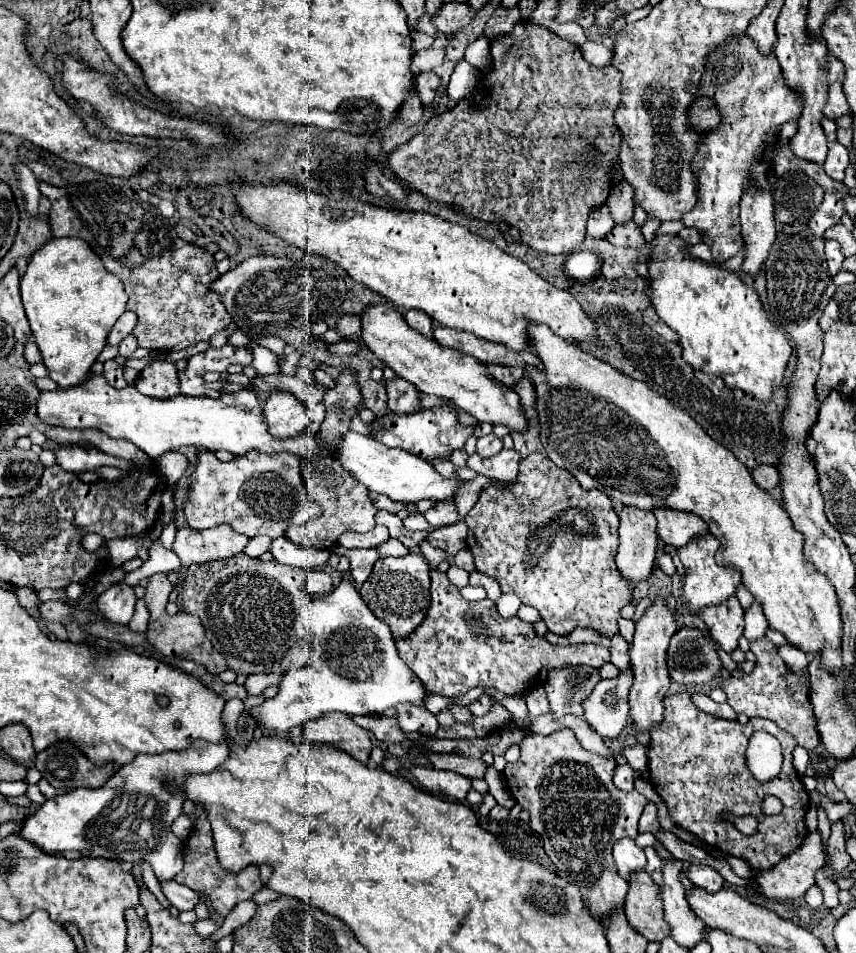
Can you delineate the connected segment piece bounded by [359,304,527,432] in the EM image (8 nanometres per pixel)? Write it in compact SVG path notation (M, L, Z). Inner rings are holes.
M369 304L359 314L359 318L361 340L365 342L365 346L385 366L395 370L399 378L411 382L419 392L447 398L455 402L459 408L467 410L479 422L505 424L511 432L521 432L527 428L523 408L519 406L519 396L511 388L503 386L501 382L495 382L491 374L487 374L487 368L475 358L453 348L443 348L433 338L427 338L417 330L411 330L403 314L397 308L393 308L393 304Z

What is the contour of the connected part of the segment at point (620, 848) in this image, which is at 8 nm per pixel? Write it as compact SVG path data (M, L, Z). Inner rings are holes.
M621 838L619 842L615 842L613 858L615 858L617 870L623 878L627 878L627 874L631 874L635 870L643 870L645 862L647 862L645 852L631 838Z

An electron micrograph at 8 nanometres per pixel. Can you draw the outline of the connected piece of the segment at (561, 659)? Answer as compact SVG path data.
M423 540L419 544L419 548L431 566L431 608L429 608L423 624L411 636L399 638L397 646L399 646L399 656L407 662L407 666L411 666L411 670L415 670L415 674L419 674L419 678L423 678L423 682L427 682L427 690L431 690L431 694L461 696L467 690L477 688L477 686L493 686L505 694L523 694L533 684L537 684L541 680L541 676L551 668L563 668L567 664L601 668L601 664L605 664L609 660L609 648L605 648L605 646L597 646L597 644L555 646L555 644L547 642L545 638L539 638L533 632L533 626L523 622L521 618L517 618L517 616L503 618L497 612L493 600L489 600L489 598L479 600L479 602L465 600L459 594L457 586L453 586L449 582L447 574L443 574L437 568L441 562L447 561L447 555L443 554L443 550L435 550L435 548L427 546L427 540Z

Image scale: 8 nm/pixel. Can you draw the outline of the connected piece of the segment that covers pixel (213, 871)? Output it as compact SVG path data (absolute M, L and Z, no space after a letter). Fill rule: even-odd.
M205 814L199 816L197 824L193 826L193 836L189 836L189 840L185 842L185 868L175 876L175 882L189 886L193 892L207 894L211 910L215 912L215 916L221 916L221 918L225 918L235 908L237 902L249 900L257 890L263 888L257 866L249 866L239 874L231 874L229 870L223 870L219 866L219 860L213 848L213 838L211 838L211 824L207 822Z

